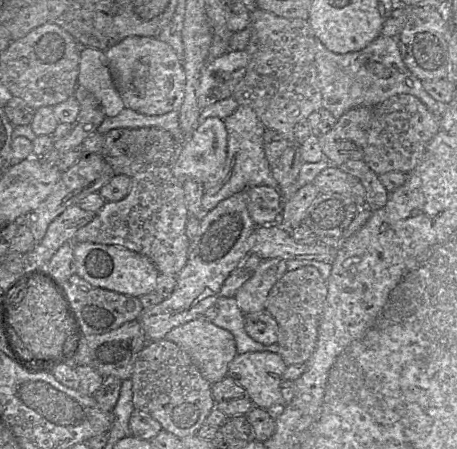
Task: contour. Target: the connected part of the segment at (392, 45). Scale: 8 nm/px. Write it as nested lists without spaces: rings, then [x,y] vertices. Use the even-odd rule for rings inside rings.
[[[380,35],[362,51],[336,54],[315,41],[315,63],[317,86],[322,94],[322,108],[330,111],[336,119],[357,106],[374,108],[389,98],[399,94],[417,97],[425,106],[441,118],[441,103],[433,99],[423,87],[423,81],[411,73],[405,65],[400,51],[399,37]]]

